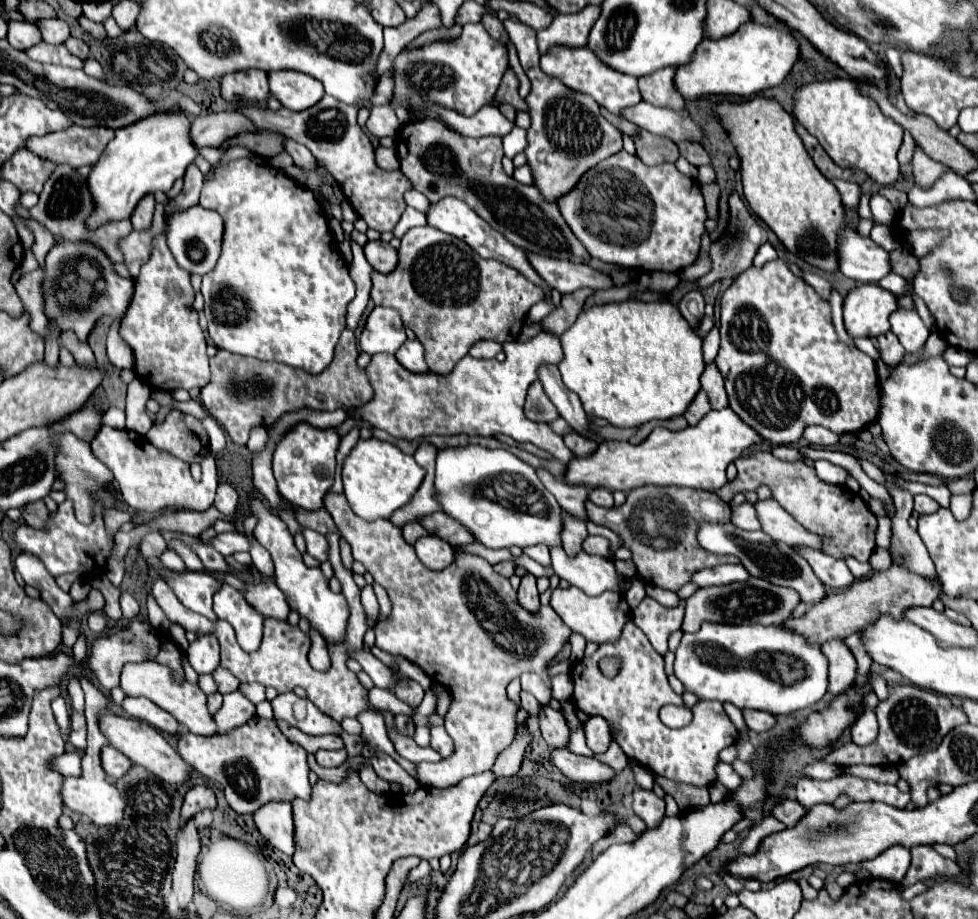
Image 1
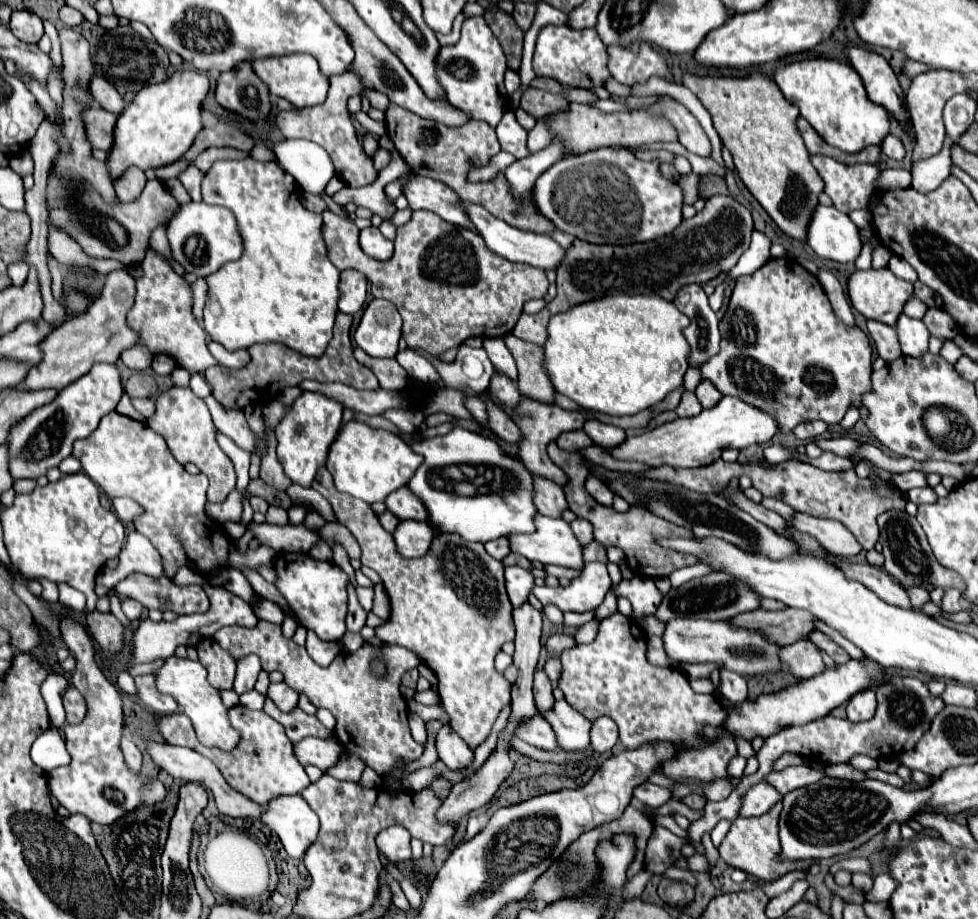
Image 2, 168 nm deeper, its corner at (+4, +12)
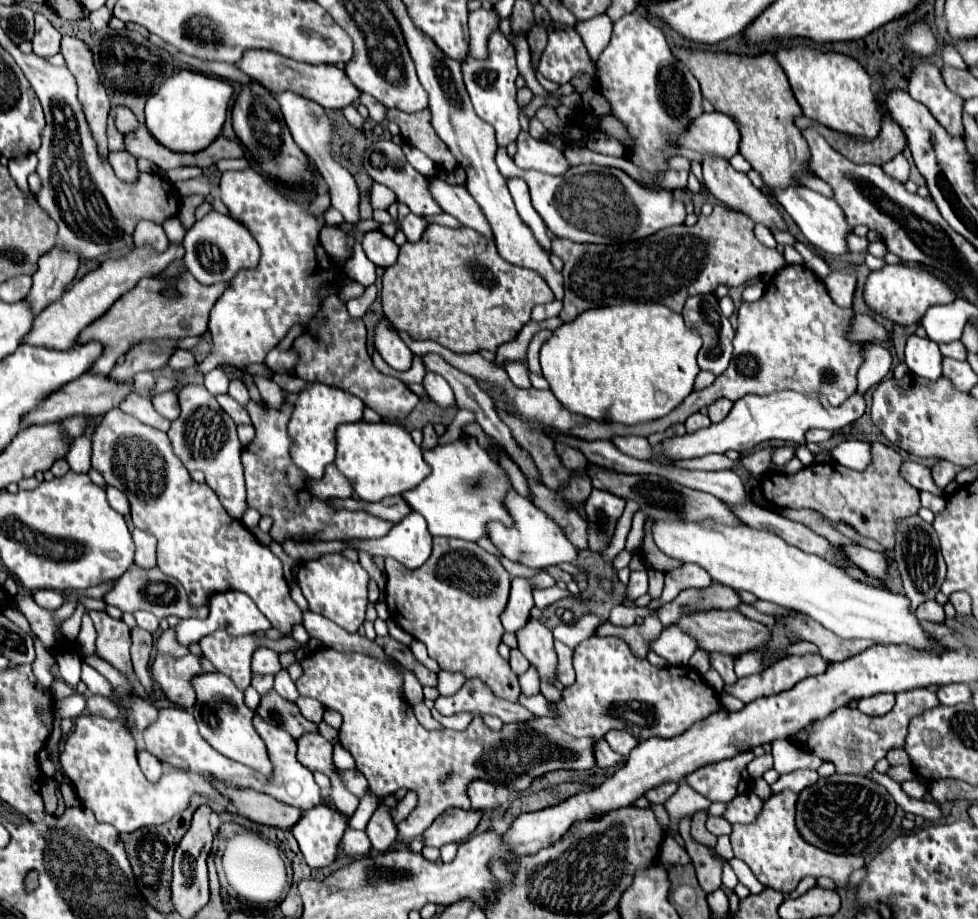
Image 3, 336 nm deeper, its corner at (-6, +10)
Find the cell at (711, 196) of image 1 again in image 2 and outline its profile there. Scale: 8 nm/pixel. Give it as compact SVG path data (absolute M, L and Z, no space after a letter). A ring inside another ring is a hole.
M689 173L689 175L685 175L685 177L679 177L679 181L677 181L677 185L681 187L681 191L683 191L683 203L685 205L693 205L699 197L697 197L697 181L699 181L699 177L695 175L695 173Z

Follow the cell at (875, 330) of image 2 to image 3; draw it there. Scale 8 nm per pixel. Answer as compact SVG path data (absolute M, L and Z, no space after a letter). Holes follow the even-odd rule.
M855 315L855 323L851 327L851 339L853 341L891 341L893 335L879 325L871 315Z

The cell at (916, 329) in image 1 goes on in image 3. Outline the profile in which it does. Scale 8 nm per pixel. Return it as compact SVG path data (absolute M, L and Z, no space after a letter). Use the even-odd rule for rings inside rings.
M915 333L909 335L905 347L905 363L915 375L935 381L941 375L941 359L943 355L935 341Z

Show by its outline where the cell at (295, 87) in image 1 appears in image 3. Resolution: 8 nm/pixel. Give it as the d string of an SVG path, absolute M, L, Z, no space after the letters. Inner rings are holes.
M249 49L243 55L243 59L237 63L237 67L243 73L247 73L251 79L265 85L267 89L291 89L293 93L299 93L303 97L311 97L311 101L317 101L327 111L347 107L359 99L359 89L349 81L349 77L341 69L337 69L335 65L329 65L329 63L305 65L305 63L293 61L293 59L287 59L283 55L277 55L273 51Z

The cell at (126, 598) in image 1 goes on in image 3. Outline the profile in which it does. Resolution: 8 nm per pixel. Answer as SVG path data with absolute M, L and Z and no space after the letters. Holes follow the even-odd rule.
M135 611L133 615L135 615L135 619L137 619L137 625L139 625L141 629L145 629L145 631L151 631L151 633L153 633L153 631L159 627L159 619L157 619L155 615L147 613L147 611Z

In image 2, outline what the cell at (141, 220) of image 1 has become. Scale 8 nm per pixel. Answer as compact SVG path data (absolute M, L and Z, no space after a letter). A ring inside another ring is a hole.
M127 167L125 169L125 175L113 179L113 187L115 187L115 193L117 197L123 201L123 203L129 203L133 199L137 199L139 191L145 187L147 179L143 175L141 169L137 167Z

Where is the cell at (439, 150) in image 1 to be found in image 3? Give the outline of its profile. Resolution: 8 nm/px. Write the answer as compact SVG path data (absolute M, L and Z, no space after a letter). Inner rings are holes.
M389 109L387 119L395 121L401 129L403 141L409 143L411 147L417 147L427 157L431 157L437 169L447 173L457 169L455 157L451 157L451 151L447 149L447 145L443 145L443 141L439 141L439 135L431 125L429 109L423 109L419 113L403 113L397 109Z

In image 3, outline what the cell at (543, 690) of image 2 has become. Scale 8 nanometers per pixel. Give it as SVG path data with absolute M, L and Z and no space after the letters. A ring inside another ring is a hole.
M529 619L529 623L517 631L519 651L537 669L543 683L553 685L557 681L557 655L553 649L553 635L539 621Z

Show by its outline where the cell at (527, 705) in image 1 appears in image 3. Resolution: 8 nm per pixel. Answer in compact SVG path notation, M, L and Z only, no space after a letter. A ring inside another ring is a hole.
M517 649L511 651L511 659L509 659L509 663L511 663L511 669L513 669L517 675L521 675L521 673L525 673L525 671L529 669L529 663L525 661L525 657L523 657Z

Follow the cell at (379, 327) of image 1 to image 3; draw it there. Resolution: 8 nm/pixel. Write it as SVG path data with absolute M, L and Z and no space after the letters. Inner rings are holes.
M387 317L379 319L373 333L373 345L379 351L379 355L385 359L385 363L397 371L405 371L411 367L413 353L401 339L401 335L395 331L395 327L387 321Z

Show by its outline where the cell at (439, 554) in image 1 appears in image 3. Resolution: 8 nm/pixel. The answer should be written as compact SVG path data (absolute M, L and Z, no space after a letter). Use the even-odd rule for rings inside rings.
M419 513L407 515L385 537L379 539L345 539L347 547L355 551L367 551L371 555L393 557L407 569L421 567L431 555L431 533Z

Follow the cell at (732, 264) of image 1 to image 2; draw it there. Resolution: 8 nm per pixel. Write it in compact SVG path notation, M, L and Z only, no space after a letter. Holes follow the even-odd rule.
M715 195L707 199L705 209L693 219L685 219L673 233L649 243L593 245L575 239L557 267L557 297L535 315L523 313L513 329L513 335L543 345L547 339L547 323L553 315L563 313L577 303L607 295L653 293L665 301L671 301L683 285L707 283L719 273L731 271L741 253L749 247L751 233L753 219L749 209L731 195Z

